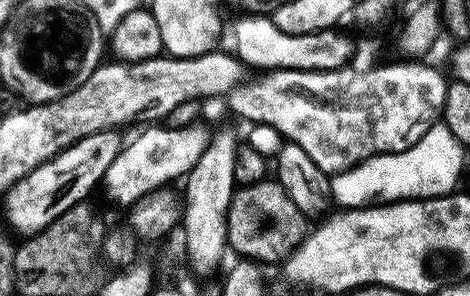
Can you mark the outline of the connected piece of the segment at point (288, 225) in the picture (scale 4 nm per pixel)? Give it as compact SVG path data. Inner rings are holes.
M274 179L256 180L236 187L229 202L227 215L227 243L230 251L243 258L252 258L259 262L276 260L282 262L297 250L297 246L306 238L309 220L303 216L293 199Z

